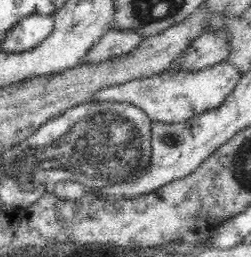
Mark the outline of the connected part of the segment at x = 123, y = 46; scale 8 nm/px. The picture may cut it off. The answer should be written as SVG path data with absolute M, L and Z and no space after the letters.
M109 29L95 46L87 52L85 63L101 63L112 60L113 58L129 55L135 50L144 38L141 34L133 30Z

